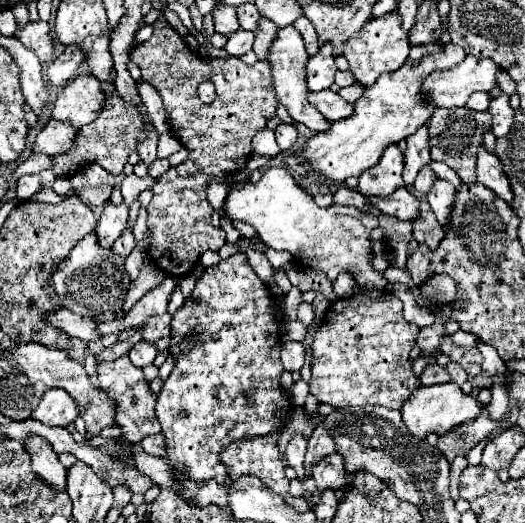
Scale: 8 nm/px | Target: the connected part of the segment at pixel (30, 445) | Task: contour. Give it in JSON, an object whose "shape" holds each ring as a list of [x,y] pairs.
{"shape":[[[31,436],[25,442],[25,448],[31,456],[33,472],[37,474],[39,480],[43,480],[47,486],[53,490],[65,490],[65,478],[67,478],[67,468],[59,462],[57,454],[53,452],[51,444],[39,436]]]}

